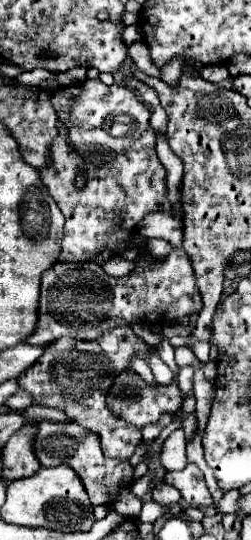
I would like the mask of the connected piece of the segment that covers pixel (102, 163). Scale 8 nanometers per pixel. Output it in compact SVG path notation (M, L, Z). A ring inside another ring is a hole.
M85 79L81 85L69 85L69 87L63 87L63 89L61 89L61 87L59 87L59 89L53 89L53 91L51 91L51 103L53 103L53 107L55 107L55 111L57 111L59 121L67 127L67 135L61 135L61 133L59 133L59 135L55 137L55 141L51 143L51 165L47 165L47 169L41 169L39 173L41 173L41 183L47 187L47 191L51 193L51 197L57 201L61 213L65 215L65 237L63 237L63 251L61 251L59 261L63 261L63 263L71 263L71 261L95 261L97 265L103 265L103 263L107 263L109 259L119 257L119 255L121 255L121 249L117 247L117 243L123 241L125 237L135 235L135 233L137 233L139 221L141 221L145 215L149 215L149 213L153 213L153 211L159 211L159 207L163 205L163 197L165 197L165 191L167 191L165 167L163 167L163 163L159 161L157 151L155 151L155 131L153 131L151 125L149 125L149 115L151 115L151 111L149 111L149 107L147 107L145 103L141 103L141 101L137 99L137 95L135 95L131 89L127 89L127 87L123 87L123 85L111 85L111 87L107 87L107 85L103 85L99 79ZM79 171L85 171L85 177L87 177L87 181L85 181L85 185L83 185L81 189L75 185L75 177L77 177Z

